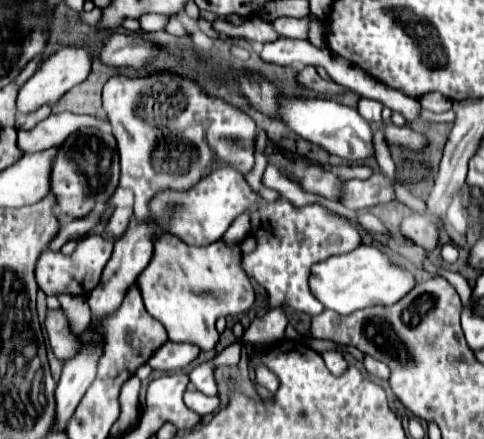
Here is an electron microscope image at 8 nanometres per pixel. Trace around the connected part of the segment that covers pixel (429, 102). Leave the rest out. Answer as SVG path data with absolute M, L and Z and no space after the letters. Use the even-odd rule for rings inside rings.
M439 93L423 95L423 99L419 99L419 103L423 105L423 109L429 109L433 113L443 113L443 111L451 109L451 101L443 99L443 95L439 95Z

